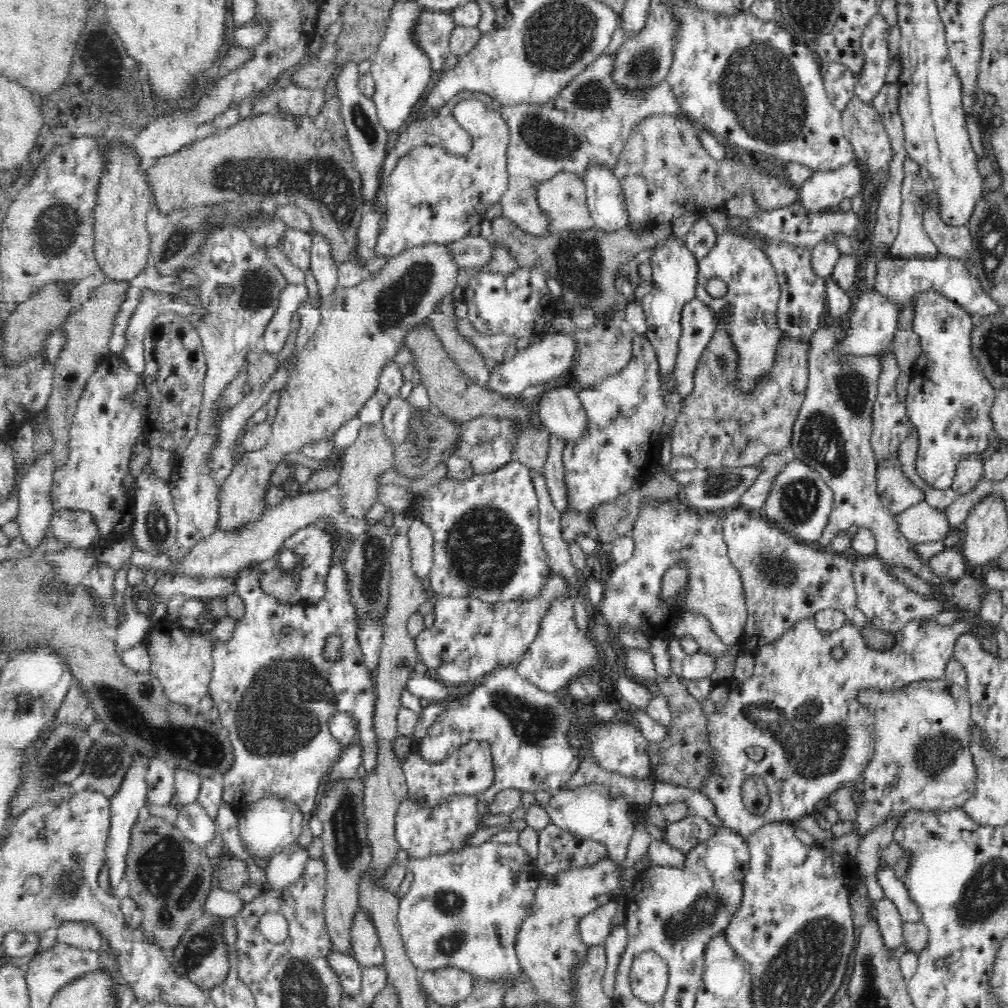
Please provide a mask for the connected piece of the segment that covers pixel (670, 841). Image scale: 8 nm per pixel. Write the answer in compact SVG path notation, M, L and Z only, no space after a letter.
M690 814L680 822L668 823L661 831L660 840L656 840L658 843L664 843L686 855L691 848L710 836L712 827L703 816Z

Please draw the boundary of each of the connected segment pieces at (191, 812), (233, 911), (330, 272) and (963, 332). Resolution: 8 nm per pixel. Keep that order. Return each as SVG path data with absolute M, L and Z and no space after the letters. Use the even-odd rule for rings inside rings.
M198 802L181 805L180 812L175 820L175 826L182 835L191 843L204 847L204 843L214 836L216 824L214 818L209 815Z
M219 885L217 888L208 888L205 894L201 913L210 918L235 917L242 909L243 901L236 891L228 890Z
M314 234L311 239L311 259L309 269L312 271L318 285L317 298L322 302L338 290L337 268L327 254L326 241Z
M933 288L919 294L914 330L920 335L922 350L912 370L909 371L910 382L906 388L904 408L911 429L914 429L914 434L918 438L916 471L928 485L940 490L951 489L959 464L965 463L972 456L980 457L990 446L1002 443L998 425L994 422L992 414L996 389L986 378L970 350L968 338L973 317L962 305Z

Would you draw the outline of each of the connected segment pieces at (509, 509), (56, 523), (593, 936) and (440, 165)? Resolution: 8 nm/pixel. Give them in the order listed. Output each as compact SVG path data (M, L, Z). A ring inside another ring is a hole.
M513 459L507 464L504 464L501 468L495 469L494 472L472 475L470 478L462 481L448 480L444 478L438 484L431 487L426 492L427 497L423 502L423 512L421 518L424 522L430 525L433 532L433 566L428 576L426 576L426 586L434 592L436 600L438 599L452 599L452 598L470 598L476 599L480 603L486 603L486 605L504 606L506 603L518 603L518 607L524 607L526 603L534 602L545 590L546 576L550 574L549 557L541 536L539 535L539 514L538 514L538 502L535 496L535 489L530 479L530 470L519 461Z
M62 508L53 513L50 525L53 528L51 531L58 538L75 546L88 548L90 545L102 543L99 524L87 510Z
M606 904L605 907L598 908L597 911L582 920L580 923L581 936L589 949L603 947L606 938L610 935L617 912L617 904Z
M478 99L463 100L453 108L453 115L455 119L473 136L473 147L466 156L454 156L450 154L445 148L433 147L430 145L424 145L421 147L414 147L406 154L395 158L396 164L394 170L390 172L390 176L385 180L385 187L382 190L383 199L387 206L387 220L386 228L384 232L379 236L377 244L377 255L386 255L388 258L392 255L406 250L412 246L423 246L428 243L453 243L462 240L469 232L470 228L474 225L480 225L486 214L486 210L491 204L499 202L503 197L504 192L508 186L509 174L507 169L507 148L509 144L509 130L507 122L502 118L501 114L496 109L490 109L486 103L482 103Z

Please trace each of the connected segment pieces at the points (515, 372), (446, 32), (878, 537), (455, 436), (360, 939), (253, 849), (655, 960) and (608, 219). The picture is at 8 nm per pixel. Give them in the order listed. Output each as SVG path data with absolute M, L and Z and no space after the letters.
M560 332L542 336L539 342L519 351L514 357L508 361L504 360L494 368L489 386L494 392L498 392L502 396L507 394L519 395L528 387L561 380L561 376L564 376L572 366L572 358L576 354L576 348L575 336L568 336L568 334Z
M419 10L411 22L410 38L418 51L426 55L430 71L438 72L444 66L449 50L450 31L455 23L451 12Z
M820 328L812 335L806 348L806 376L807 384L803 395L803 402L798 413L793 429L792 450L795 461L800 461L810 466L821 475L821 478L834 490L837 498L836 508L830 515L828 526L816 541L819 549L816 552L831 552L831 544L840 532L849 528L852 524L858 527L869 528L875 535L875 556L882 560L888 567L902 568L912 572L916 578L924 580L938 592L936 596L943 609L956 610L966 618L976 620L981 615L985 598L999 591L992 588L984 579L984 575L978 572L962 574L955 580L949 576L938 576L934 569L925 562L918 552L914 550L914 544L906 540L894 524L894 514L880 503L875 484L875 453L871 448L871 435L873 432L873 406L878 396L878 374L880 363L876 355L860 356L853 352L846 352L841 348L838 334L831 329Z
M435 406L418 409L407 421L407 434L402 441L392 445L393 460L391 469L410 480L412 484L422 480L428 472L442 466L451 456L458 454L458 446L462 442L462 430L468 430L469 422L458 421L450 417L448 412L442 412Z
M359 912L354 918L352 931L353 957L359 965L361 967L383 965L383 951L369 917Z
M282 799L259 800L248 812L240 812L238 815L243 842L250 855L260 860L270 860L274 855L285 852L300 836L307 819L294 803Z
M656 951L640 952L631 964L629 978L634 994L652 1004L664 996L669 967Z
M592 160L584 170L587 203L594 223L604 231L627 227L630 218L620 179L613 167Z

